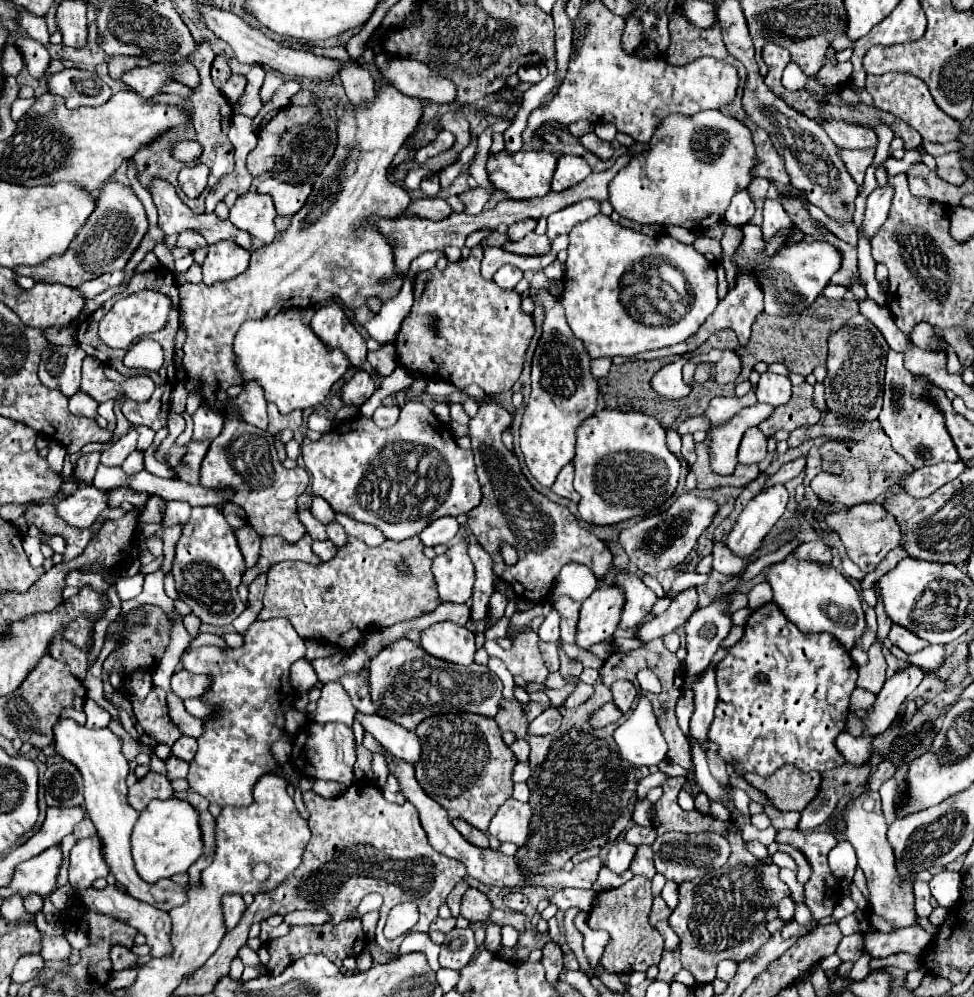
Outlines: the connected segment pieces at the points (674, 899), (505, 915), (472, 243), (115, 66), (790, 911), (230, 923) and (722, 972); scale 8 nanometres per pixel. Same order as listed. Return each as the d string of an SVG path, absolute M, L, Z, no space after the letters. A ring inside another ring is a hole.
M667 881L664 889L661 892L661 897L664 899L671 911L673 911L678 904L678 887L674 881Z
M494 909L492 911L492 915L490 915L490 919L494 921L494 923L498 923L500 927L504 927L504 925L512 925L512 927L516 927L518 931L524 931L526 929L526 921L528 921L528 917L524 915L524 913L518 913L518 911L510 911L510 909Z
M485 229L470 234L466 240L466 246L469 248L473 248L478 244L481 244L487 237L492 235L493 232L494 230L492 229Z
M112 57L108 61L108 71L114 81L120 81L120 75L124 75L124 71L130 71L132 67L144 67L144 65L150 65L150 61L144 57Z
M784 898L778 903L778 917L781 919L790 920L794 918L795 904L790 898Z
M226 895L222 899L222 905L224 905L224 919L226 919L226 927L232 929L236 927L236 923L242 919L242 913L246 909L244 901L242 901L242 895Z
M722 960L717 966L717 978L723 981L732 981L732 977L736 975L736 963L734 961Z

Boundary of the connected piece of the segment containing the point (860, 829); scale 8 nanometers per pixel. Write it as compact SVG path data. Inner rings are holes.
M870 791L870 793L864 793L864 795L856 797L854 803L846 805L842 819L848 823L848 827L846 827L844 833L838 833L834 829L834 823L830 823L830 827L832 827L834 835L836 835L836 839L848 839L852 843L852 847L856 849L858 865L862 867L862 871L866 875L872 911L878 913L880 917L884 917L888 923L892 923L894 931L918 925L918 915L916 915L916 909L914 909L914 891L912 891L912 885L918 880L929 882L932 875L928 871L921 871L916 873L916 875L910 875L906 879L906 877L902 877L898 873L892 845L886 839L888 823L886 823L884 815L882 815L880 793Z

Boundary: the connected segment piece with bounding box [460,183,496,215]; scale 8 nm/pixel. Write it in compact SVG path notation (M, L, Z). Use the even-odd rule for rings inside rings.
M490 183L490 189L484 189L484 187L476 187L476 189L470 189L466 193L460 195L460 199L466 203L466 213L474 215L474 213L480 213L486 205L486 201L490 199L490 195L496 191L496 187L492 187Z

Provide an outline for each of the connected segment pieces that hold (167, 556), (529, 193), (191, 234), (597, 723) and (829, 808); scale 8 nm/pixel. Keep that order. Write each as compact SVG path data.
M178 525L164 531L164 537L162 537L162 541L164 541L164 565L162 565L164 573L170 571L172 557L174 557L174 545L176 545L176 541L180 539L180 531L182 531L182 527L178 527Z
M500 151L496 155L488 157L488 175L490 181L502 189L510 199L532 199L532 197L544 197L548 195L550 183L552 183L552 171L556 171L556 161L554 153L550 151L518 151L518 153L508 153Z
M184 231L178 235L178 243L176 247L188 247L190 251L198 249L198 247L204 247L206 245L206 239L204 235L198 235L198 231Z
M610 701L610 703L602 705L600 709L596 709L596 711L592 713L592 719L588 719L588 723L592 723L592 727L606 727L606 725L610 725L610 723L620 721L622 715L624 715L624 713Z
M842 765L838 769L830 769L822 773L822 785L816 799L802 811L802 819L798 823L798 831L816 829L822 823L828 823L836 813L836 807L842 797L854 795L860 785L866 783L870 773L870 765Z

